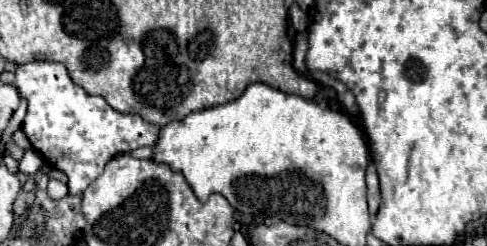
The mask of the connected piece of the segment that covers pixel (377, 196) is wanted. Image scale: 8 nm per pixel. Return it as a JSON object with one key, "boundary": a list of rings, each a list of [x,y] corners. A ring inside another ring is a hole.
{"boundary":[[[369,163],[367,167],[367,199],[369,199],[369,213],[377,215],[377,209],[381,205],[381,193],[379,193],[379,179],[373,163]]]}

